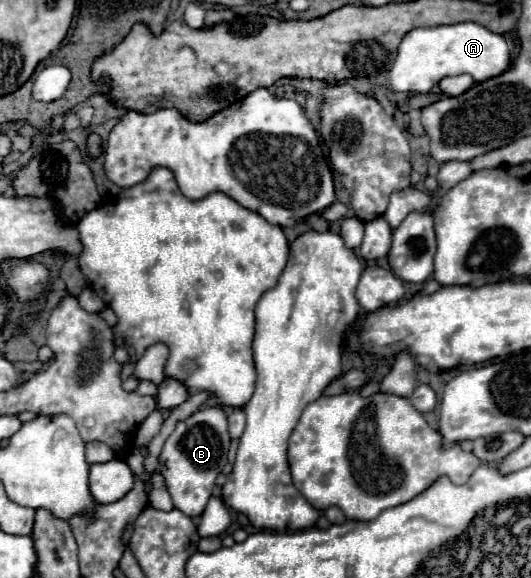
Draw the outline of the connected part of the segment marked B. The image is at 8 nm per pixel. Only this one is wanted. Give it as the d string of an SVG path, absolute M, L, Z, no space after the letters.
M221 406L203 408L177 424L175 432L165 440L163 452L159 456L159 462L165 466L161 468L161 474L167 482L167 490L175 508L191 518L201 516L207 500L211 498L215 478L227 464L229 442L231 438L227 430L227 412Z

